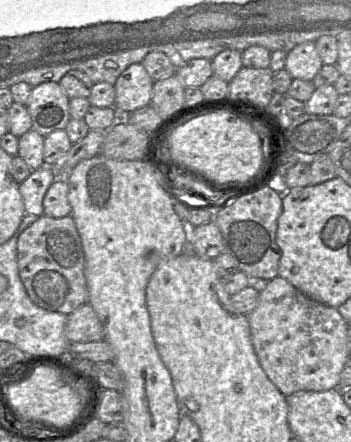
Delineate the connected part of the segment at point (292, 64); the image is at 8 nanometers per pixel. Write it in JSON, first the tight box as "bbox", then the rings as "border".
{"bbox":[285,42,322,81],"border":[[[315,42],[302,43],[287,53],[285,69],[293,79],[312,81],[322,66]]]}

